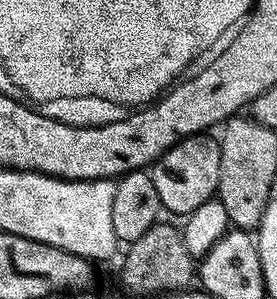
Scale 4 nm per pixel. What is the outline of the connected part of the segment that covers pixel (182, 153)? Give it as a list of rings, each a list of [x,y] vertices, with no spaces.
[[[197,134],[179,140],[151,165],[150,175],[158,189],[160,207],[165,213],[173,212],[177,218],[189,216],[202,202],[213,199],[218,190],[218,173],[222,171],[220,141],[212,134]]]

